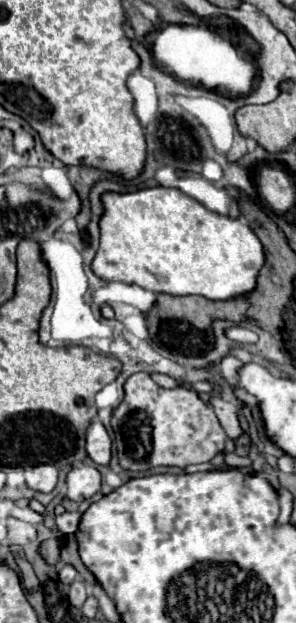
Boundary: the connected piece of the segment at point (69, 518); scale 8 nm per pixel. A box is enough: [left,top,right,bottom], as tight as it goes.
[54,512,80,534]

